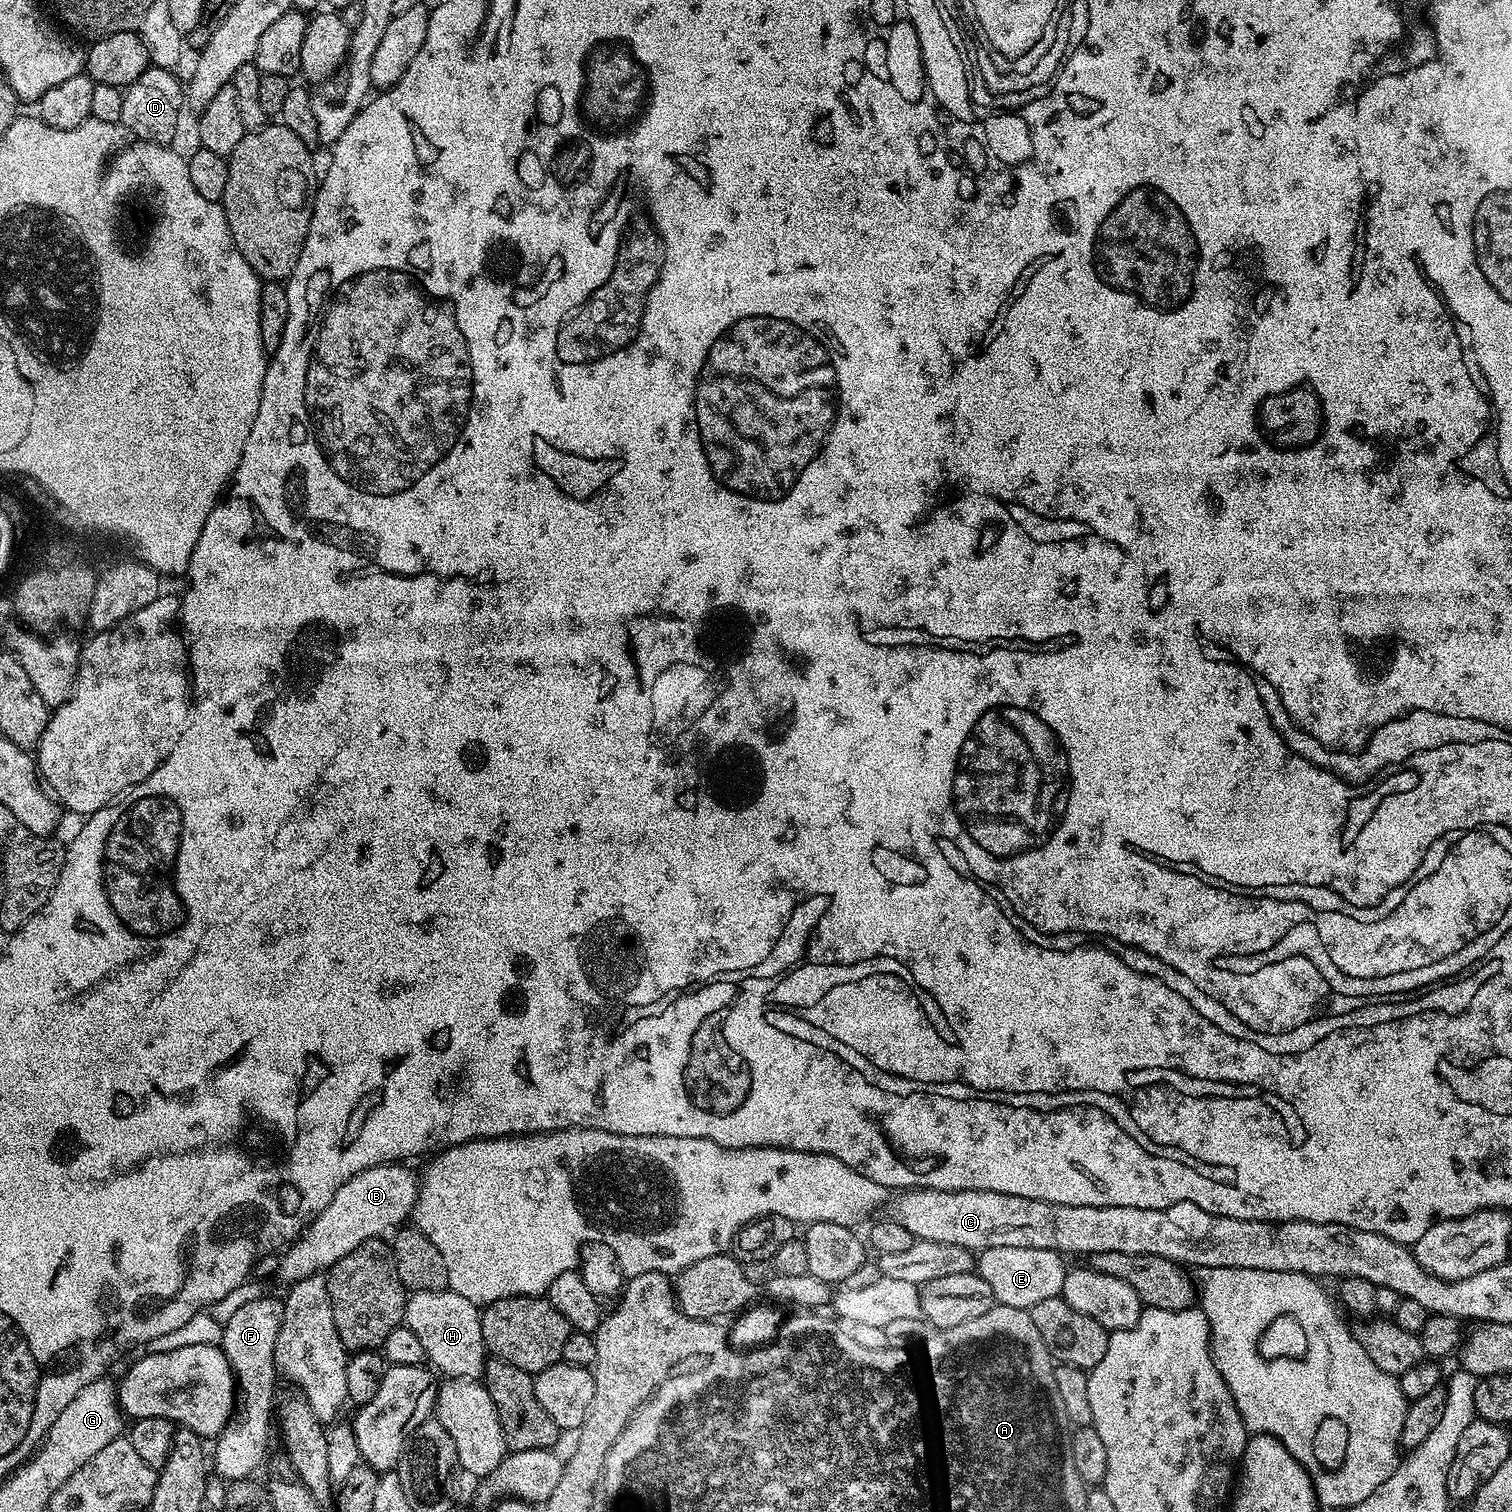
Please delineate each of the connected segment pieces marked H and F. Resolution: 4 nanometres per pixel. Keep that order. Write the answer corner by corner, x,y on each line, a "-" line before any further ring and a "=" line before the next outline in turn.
414,1292
404,1305
403,1323
418,1336
427,1363
437,1373
445,1372
445,1377
454,1380
480,1380
486,1363
480,1314
481,1309
477,1305
457,1292
=
260,1297
241,1307
228,1320
223,1327
223,1338
220,1347
227,1356
231,1364
232,1373
236,1376
236,1386
238,1389
238,1411
232,1419
224,1425
220,1435
215,1437
216,1453
211,1453
210,1464
215,1475
225,1482
233,1480
246,1480
257,1475
260,1463
264,1460
264,1455
268,1452
268,1435
274,1432
274,1396
272,1391
276,1388
278,1373
274,1360
274,1346
277,1345
278,1330
281,1329
281,1318
284,1313
284,1305
281,1299

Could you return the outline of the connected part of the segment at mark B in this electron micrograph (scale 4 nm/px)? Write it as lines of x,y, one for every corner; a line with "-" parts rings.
403,1163
379,1164
370,1170
362,1170
362,1174
358,1174
347,1180
342,1186
338,1186
338,1194
334,1194
334,1198
330,1198
330,1206
326,1206
326,1210
322,1210
322,1214
318,1214
318,1218
314,1218
311,1224
300,1233
295,1243
279,1257
279,1259
281,1258
281,1278
288,1280
287,1282
295,1282
307,1276
323,1273
332,1268
334,1262
338,1262
338,1258
346,1258
346,1254
350,1254
350,1250
354,1250
354,1246
362,1246
362,1242
383,1237
401,1227
407,1221
404,1219
407,1216
409,1219
413,1215
419,1193
420,1182
417,1173
412,1173

